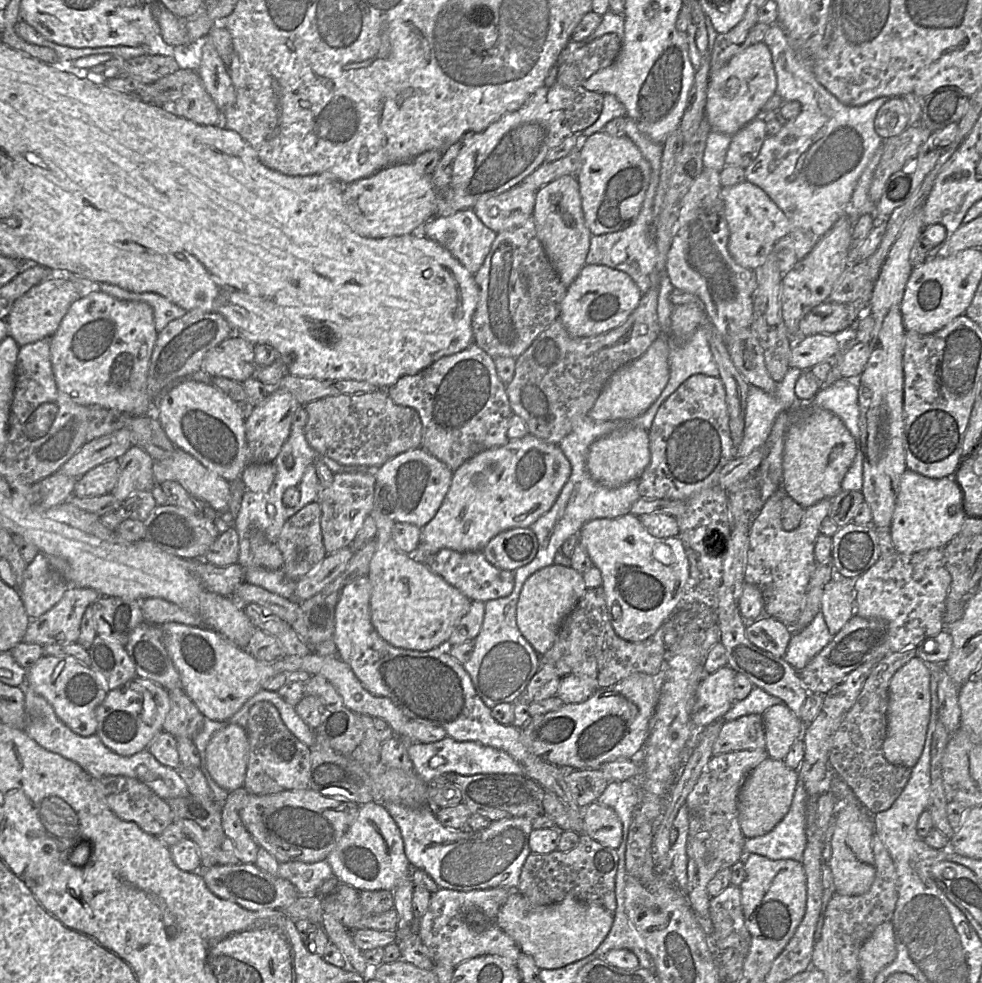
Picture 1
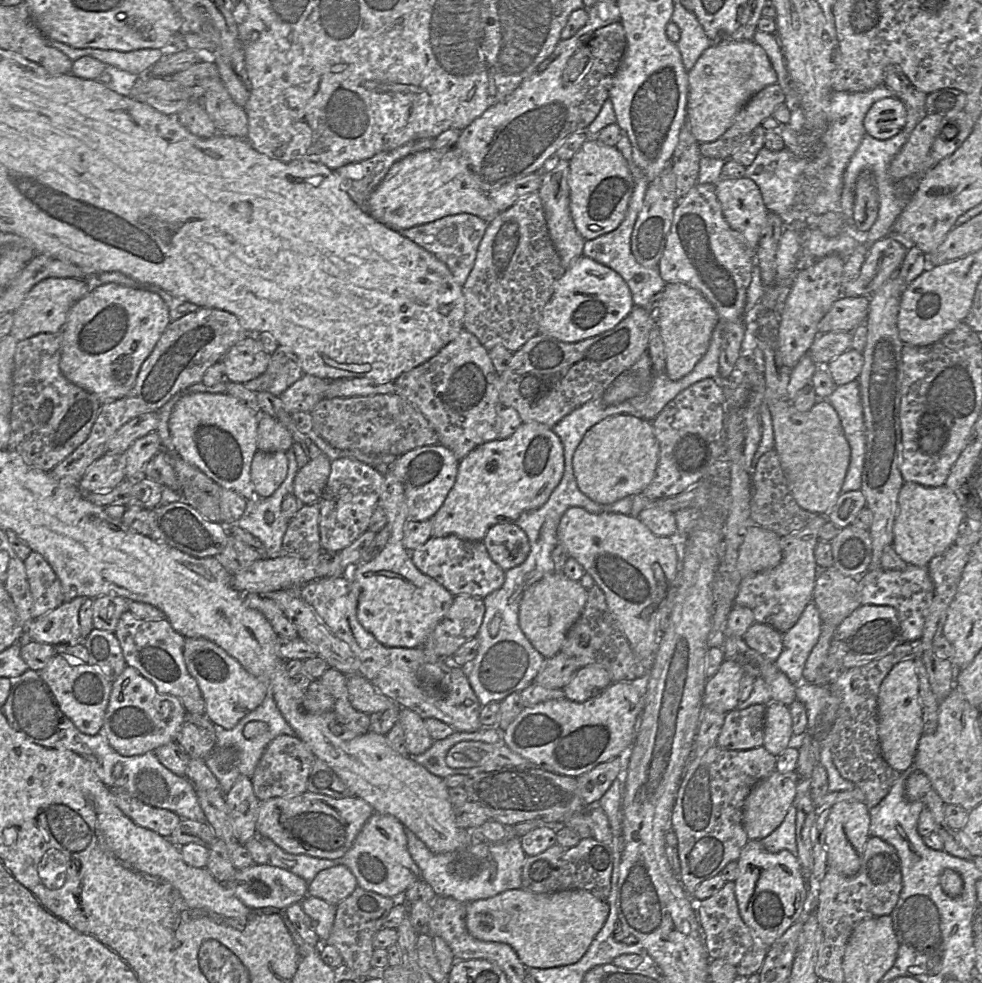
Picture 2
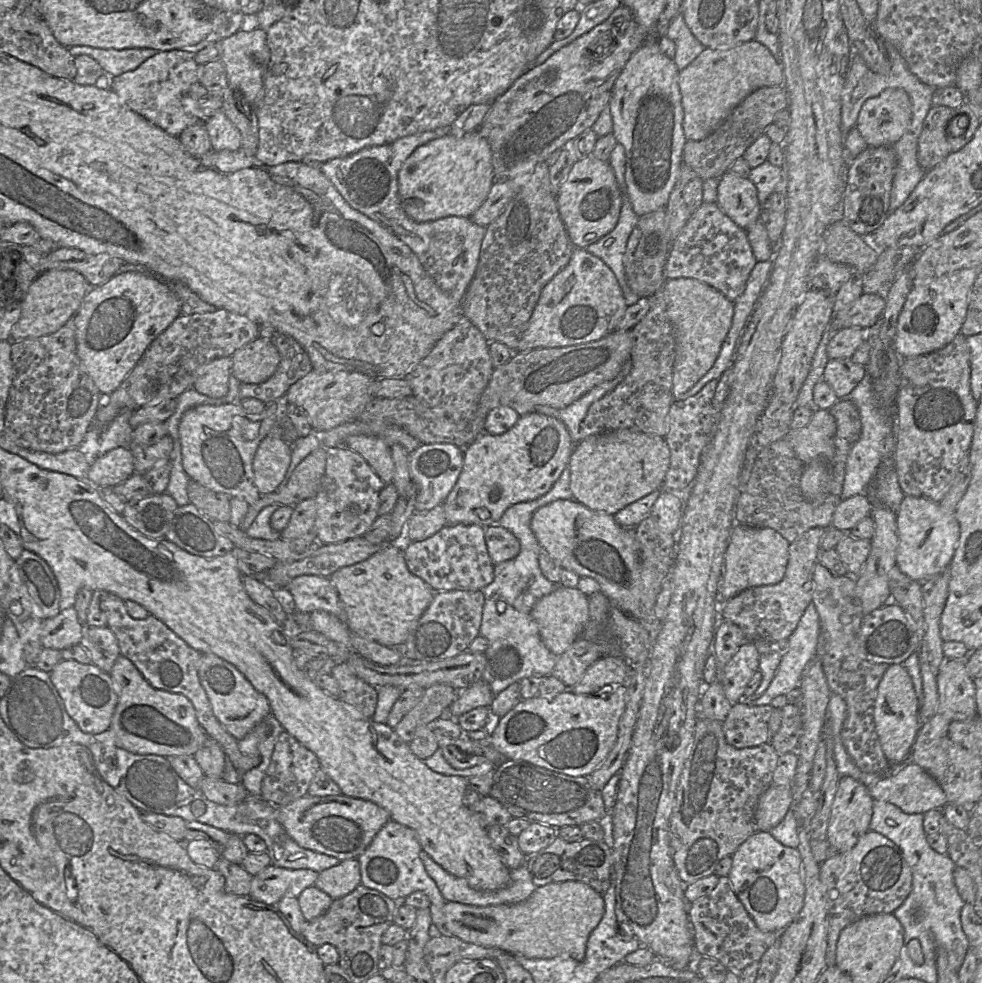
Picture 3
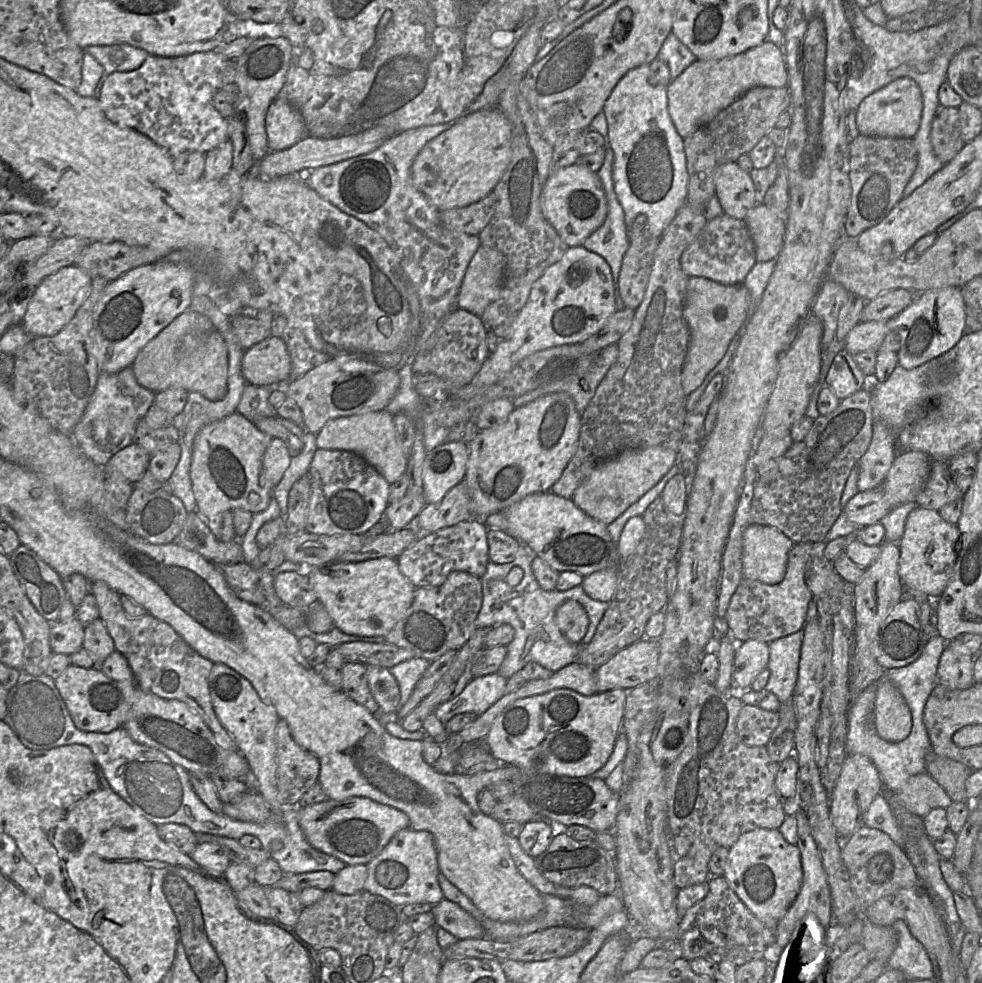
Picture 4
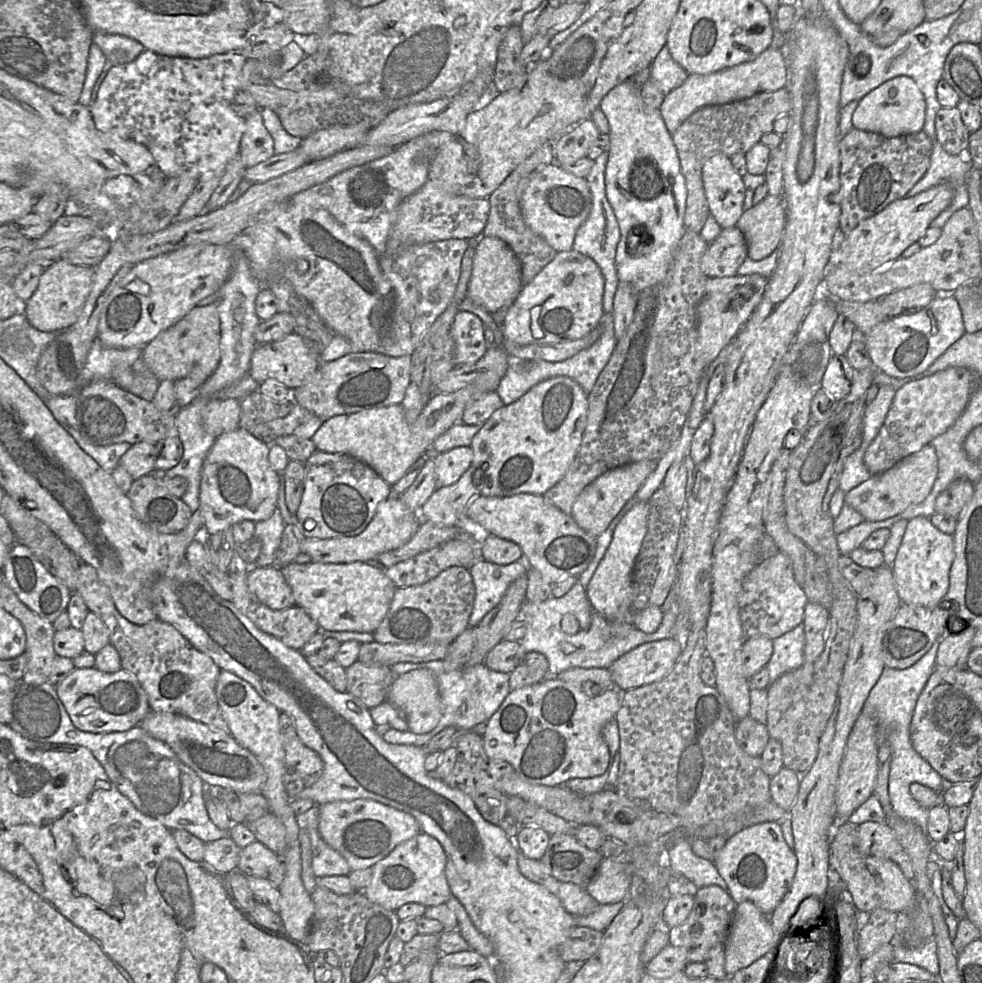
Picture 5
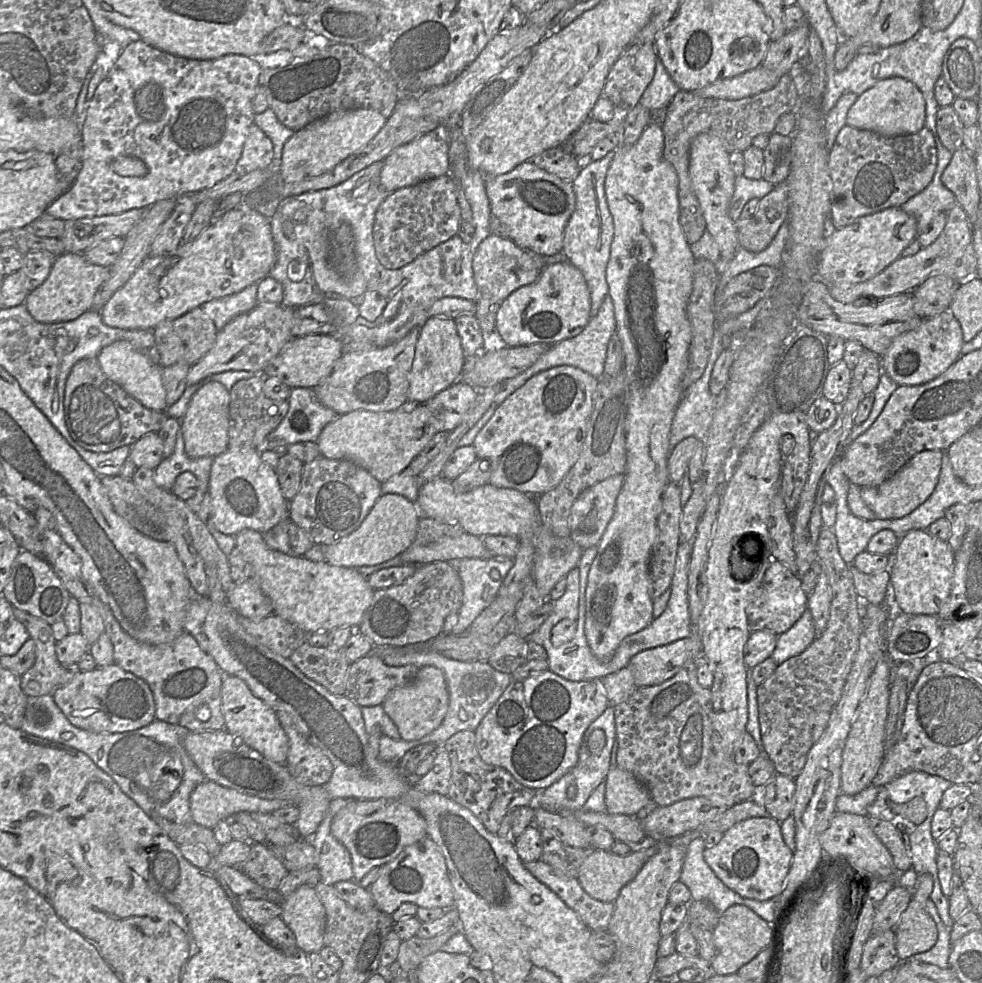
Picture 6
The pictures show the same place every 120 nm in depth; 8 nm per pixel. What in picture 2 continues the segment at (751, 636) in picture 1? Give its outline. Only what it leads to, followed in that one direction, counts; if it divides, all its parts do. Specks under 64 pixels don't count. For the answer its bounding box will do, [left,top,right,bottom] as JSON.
[743,622,782,662]

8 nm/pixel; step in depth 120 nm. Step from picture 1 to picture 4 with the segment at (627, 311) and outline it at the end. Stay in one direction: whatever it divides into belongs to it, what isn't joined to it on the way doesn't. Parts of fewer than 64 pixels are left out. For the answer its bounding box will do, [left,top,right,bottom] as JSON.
[451,245,616,399]

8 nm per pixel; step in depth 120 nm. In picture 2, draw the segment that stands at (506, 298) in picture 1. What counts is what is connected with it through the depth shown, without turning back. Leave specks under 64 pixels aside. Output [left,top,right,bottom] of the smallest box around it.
[463,191,565,353]

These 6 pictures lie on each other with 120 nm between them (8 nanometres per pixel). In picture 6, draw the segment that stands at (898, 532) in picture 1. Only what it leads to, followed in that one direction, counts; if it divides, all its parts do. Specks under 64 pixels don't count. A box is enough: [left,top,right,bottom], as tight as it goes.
[890,529,954,616]

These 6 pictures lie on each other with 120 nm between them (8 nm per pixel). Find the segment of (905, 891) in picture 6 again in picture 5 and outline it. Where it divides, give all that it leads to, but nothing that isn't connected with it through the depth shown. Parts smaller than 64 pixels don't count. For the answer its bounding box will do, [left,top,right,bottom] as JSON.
[858,909,898,960]

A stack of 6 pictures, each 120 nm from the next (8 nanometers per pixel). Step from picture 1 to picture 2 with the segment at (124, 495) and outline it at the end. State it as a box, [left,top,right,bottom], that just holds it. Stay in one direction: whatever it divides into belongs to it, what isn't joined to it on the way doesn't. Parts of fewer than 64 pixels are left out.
[125,431,161,481]

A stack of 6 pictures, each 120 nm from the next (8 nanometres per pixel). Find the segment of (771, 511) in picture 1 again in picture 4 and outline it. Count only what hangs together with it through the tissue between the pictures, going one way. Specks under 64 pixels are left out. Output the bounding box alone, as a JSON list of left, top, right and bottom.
[717,542,813,643]

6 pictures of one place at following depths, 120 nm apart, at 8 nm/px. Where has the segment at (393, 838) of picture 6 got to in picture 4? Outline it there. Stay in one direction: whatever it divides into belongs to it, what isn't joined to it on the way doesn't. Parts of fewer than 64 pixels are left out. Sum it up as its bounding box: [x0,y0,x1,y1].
[298,796,410,865]

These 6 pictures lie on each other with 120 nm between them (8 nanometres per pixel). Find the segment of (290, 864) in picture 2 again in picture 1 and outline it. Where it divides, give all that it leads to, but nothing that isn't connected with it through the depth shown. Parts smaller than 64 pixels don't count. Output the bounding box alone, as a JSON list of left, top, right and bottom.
[278,860,334,896]

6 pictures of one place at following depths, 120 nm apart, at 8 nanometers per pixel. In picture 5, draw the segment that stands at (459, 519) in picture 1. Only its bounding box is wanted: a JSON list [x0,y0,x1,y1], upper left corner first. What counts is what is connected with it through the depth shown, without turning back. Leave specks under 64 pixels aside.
[471,376,588,497]

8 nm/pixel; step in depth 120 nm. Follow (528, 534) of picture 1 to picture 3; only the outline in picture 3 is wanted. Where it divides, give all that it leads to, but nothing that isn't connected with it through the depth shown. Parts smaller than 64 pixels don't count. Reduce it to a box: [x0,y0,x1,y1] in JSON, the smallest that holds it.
[484,525,520,565]

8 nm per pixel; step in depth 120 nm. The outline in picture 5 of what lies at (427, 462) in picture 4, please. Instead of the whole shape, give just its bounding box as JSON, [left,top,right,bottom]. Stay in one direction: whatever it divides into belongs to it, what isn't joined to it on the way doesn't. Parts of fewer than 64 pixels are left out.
[433,446,473,488]

